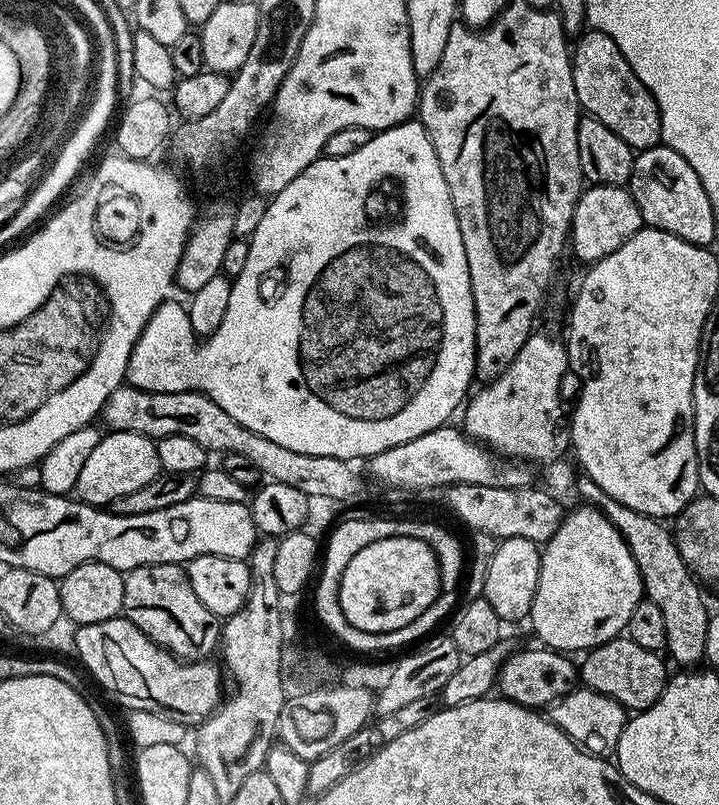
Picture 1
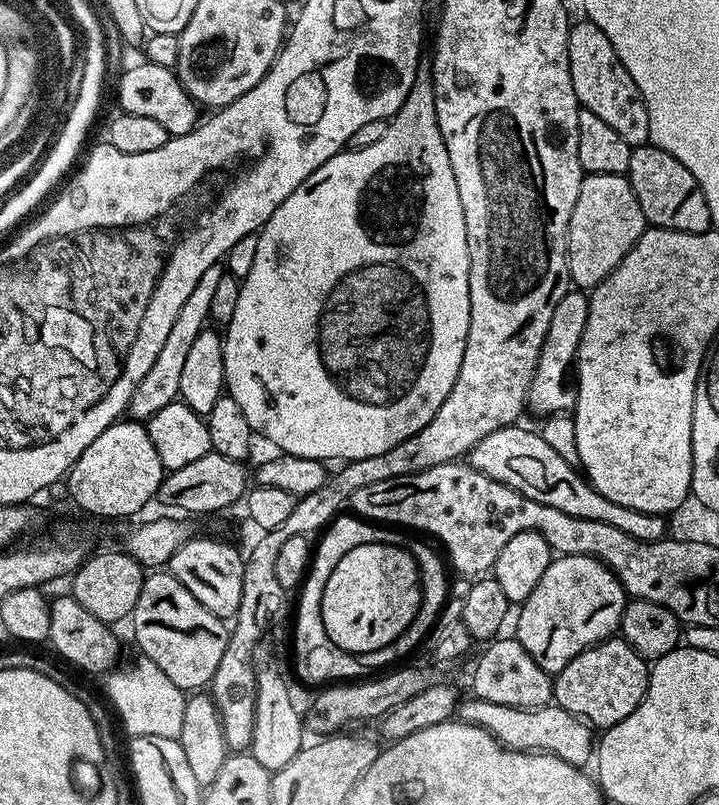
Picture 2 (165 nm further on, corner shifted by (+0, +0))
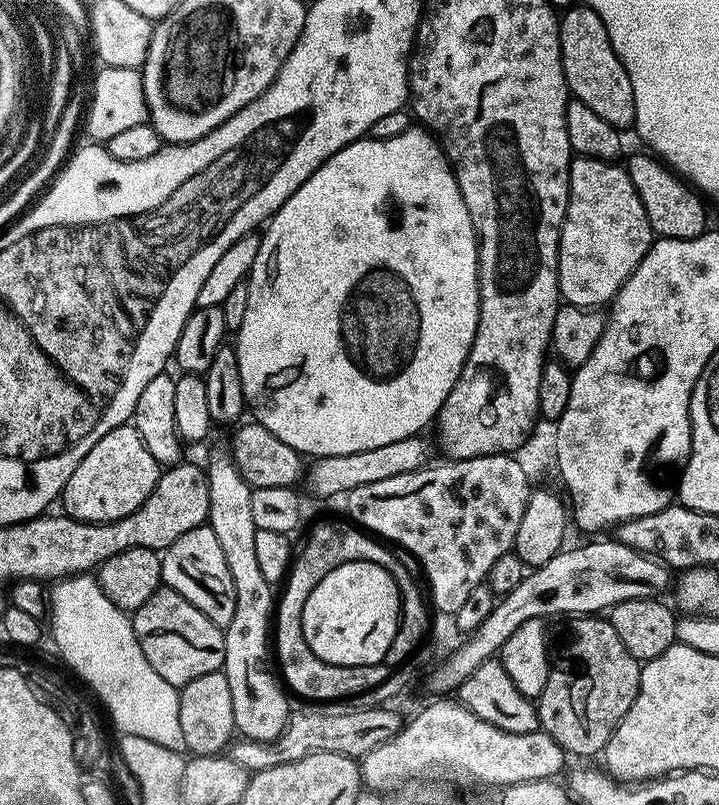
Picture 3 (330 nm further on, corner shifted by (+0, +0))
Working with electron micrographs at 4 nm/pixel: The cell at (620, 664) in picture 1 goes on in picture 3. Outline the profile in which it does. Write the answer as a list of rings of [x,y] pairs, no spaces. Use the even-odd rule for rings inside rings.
[[[576,614],[561,624],[564,625],[550,636],[548,677],[536,704],[540,727],[543,732],[550,734],[550,738],[554,738],[554,742],[558,742],[558,746],[564,748],[565,753],[592,756],[596,752],[597,755],[603,753],[606,742],[638,694],[642,664],[630,654],[630,650],[626,650],[626,646],[622,646],[622,638],[618,638],[611,619],[596,614]]]

